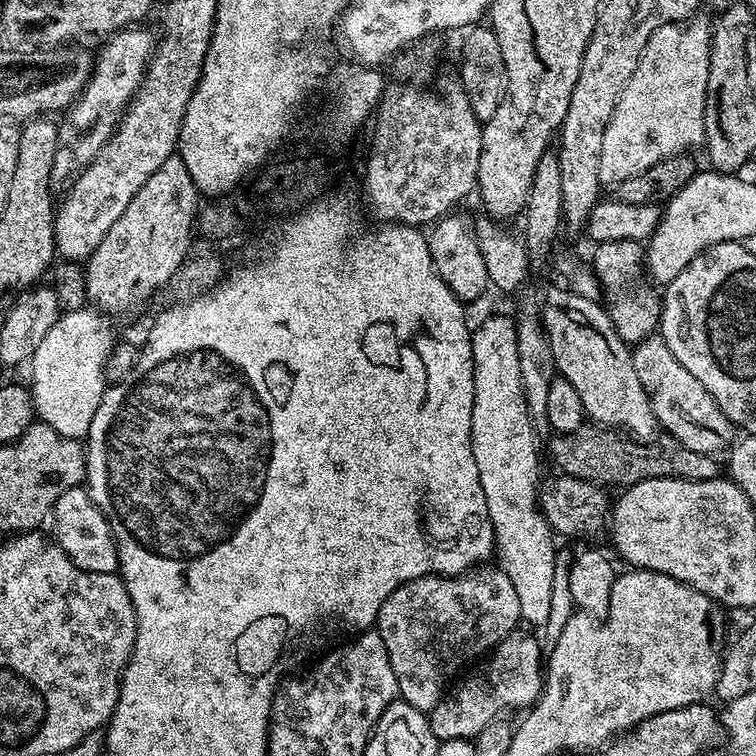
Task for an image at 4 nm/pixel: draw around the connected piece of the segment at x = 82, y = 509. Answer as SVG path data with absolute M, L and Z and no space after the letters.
M87 487L71 488L58 498L58 502L52 507L50 525L51 535L56 545L78 566L87 572L106 574L116 572L119 569L118 554L116 553L116 539L108 525L108 519L98 510L96 503L90 498Z

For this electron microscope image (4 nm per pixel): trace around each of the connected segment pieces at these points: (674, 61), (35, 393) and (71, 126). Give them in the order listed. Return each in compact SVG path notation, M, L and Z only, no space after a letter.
M697 14L689 20L658 26L658 30L650 34L638 66L634 74L630 74L630 82L624 84L622 94L614 106L614 114L610 114L606 134L602 134L602 162L598 162L601 185L619 186L626 182L628 176L642 174L656 162L691 153L691 148L704 144L704 111L710 78L712 30L710 20L704 14Z
M91 307L76 308L73 312L65 311L50 326L50 334L42 338L38 350L34 350L30 361L32 368L32 406L39 423L48 424L58 434L71 440L83 441L90 430L90 422L94 422L94 414L98 414L98 406L104 397L106 381L104 379L104 363L110 354L112 345L117 343L118 336L111 332L113 321L105 313Z
M144 26L121 28L120 31L111 33L103 41L104 49L101 50L96 65L91 65L87 84L84 85L84 89L71 108L63 113L64 121L62 119L59 121L58 148L54 154L54 170L52 171L53 185L60 186L64 183L67 185L83 168L90 166L90 162L94 162L102 146L106 146L106 142L116 132L120 120L124 117L128 103L136 97L136 91L140 89L140 83L144 80L144 71L148 69L148 62L152 58L157 43L157 37L151 36Z

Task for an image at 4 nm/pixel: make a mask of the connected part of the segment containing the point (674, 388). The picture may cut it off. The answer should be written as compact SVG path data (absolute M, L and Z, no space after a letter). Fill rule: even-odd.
M659 334L647 336L635 345L632 361L634 370L638 370L638 382L642 382L652 403L657 425L663 431L665 428L675 443L709 454L720 454L732 447L738 436L736 425L726 418L726 414L722 414L710 390L706 390L706 386L702 386L702 382L698 382L698 378L694 378L694 374L690 374L690 370L686 370L674 354L670 354Z

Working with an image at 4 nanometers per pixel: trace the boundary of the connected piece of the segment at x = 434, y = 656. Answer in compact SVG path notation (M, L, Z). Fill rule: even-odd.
M477 566L461 576L414 578L398 586L398 590L394 590L394 594L382 602L374 628L379 632L382 642L386 642L386 654L390 654L390 666L394 666L394 678L398 678L399 699L422 713L431 713L432 707L445 695L449 687L448 679L459 668L491 653L502 642L502 638L517 631L521 623L518 594L514 594L510 578L499 567L488 567Z

